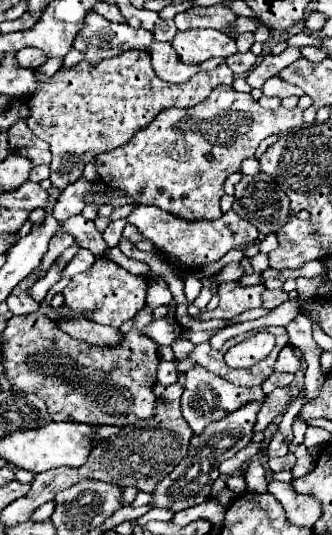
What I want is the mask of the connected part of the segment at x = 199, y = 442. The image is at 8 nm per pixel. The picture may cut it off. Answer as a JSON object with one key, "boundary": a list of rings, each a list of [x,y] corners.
{"boundary":[[[262,400],[250,402],[250,406],[242,406],[242,410],[228,414],[226,418],[208,426],[202,434],[192,436],[186,458],[166,476],[166,480],[162,480],[158,484],[158,490],[154,490],[154,494],[152,494],[152,504],[158,508],[172,508],[174,512],[180,512],[190,506],[202,504],[206,498],[210,498],[210,488],[212,488],[214,480],[218,478],[218,468],[220,468],[222,460],[232,458],[236,452],[240,452],[244,446],[250,444],[256,414],[258,414],[260,406],[262,406]]]}

